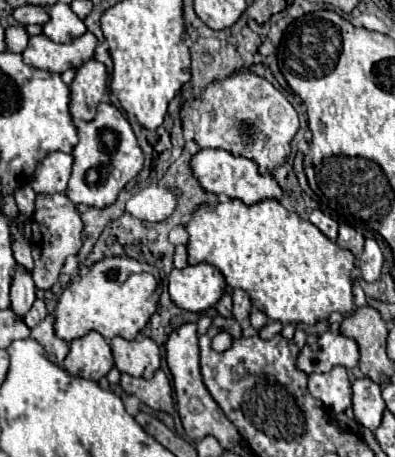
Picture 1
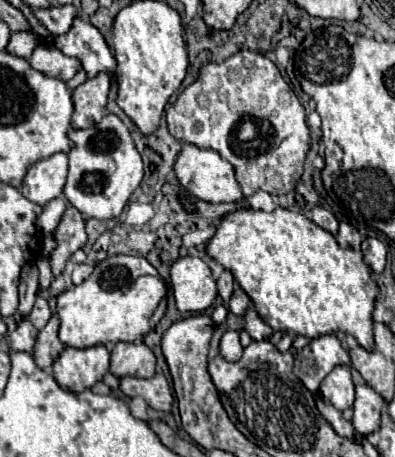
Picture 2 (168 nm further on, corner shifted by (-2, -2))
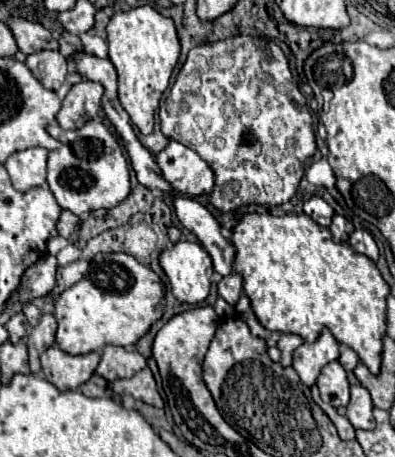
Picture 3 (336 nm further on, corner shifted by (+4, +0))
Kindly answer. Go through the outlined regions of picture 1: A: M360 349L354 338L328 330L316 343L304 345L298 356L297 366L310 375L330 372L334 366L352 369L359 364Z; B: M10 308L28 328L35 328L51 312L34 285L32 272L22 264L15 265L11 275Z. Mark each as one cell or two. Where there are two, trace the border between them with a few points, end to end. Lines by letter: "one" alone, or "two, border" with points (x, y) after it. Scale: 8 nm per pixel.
A: one
B: two, border (39, 297), (22, 317), (23, 319)

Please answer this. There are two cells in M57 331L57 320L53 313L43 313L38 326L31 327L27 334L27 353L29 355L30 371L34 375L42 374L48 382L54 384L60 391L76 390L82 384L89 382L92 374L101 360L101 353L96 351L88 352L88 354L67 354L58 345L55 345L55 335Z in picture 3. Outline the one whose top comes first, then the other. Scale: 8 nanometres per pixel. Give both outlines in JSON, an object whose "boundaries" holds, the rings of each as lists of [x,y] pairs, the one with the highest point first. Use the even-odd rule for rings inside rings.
{"boundaries":[[[[43,313],[38,326],[29,329],[27,353],[32,374],[41,374],[40,355],[55,345],[56,331],[57,320],[54,318],[53,313]]],[[[58,345],[48,348],[42,355],[41,374],[60,391],[76,390],[89,382],[101,360],[101,353],[67,354]]]]}

